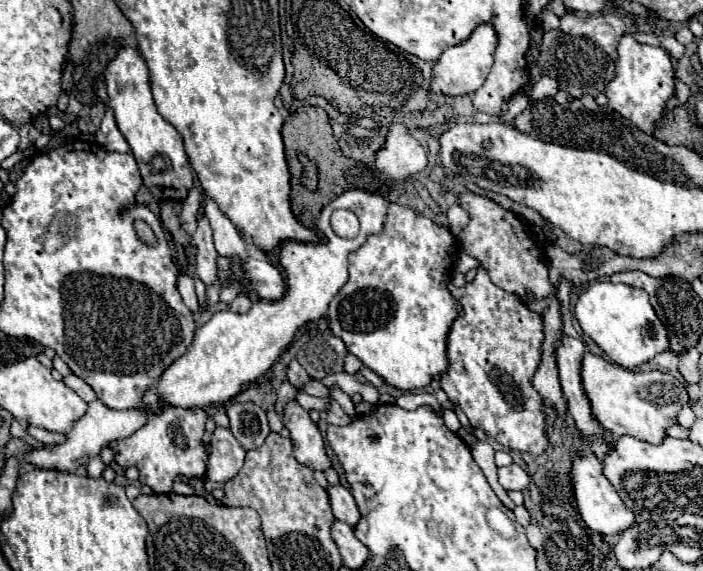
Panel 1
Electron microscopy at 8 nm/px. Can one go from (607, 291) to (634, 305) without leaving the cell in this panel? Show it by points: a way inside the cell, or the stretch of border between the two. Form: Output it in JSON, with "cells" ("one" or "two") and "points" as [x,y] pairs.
{"cells":"one","points":[[621,304]]}

